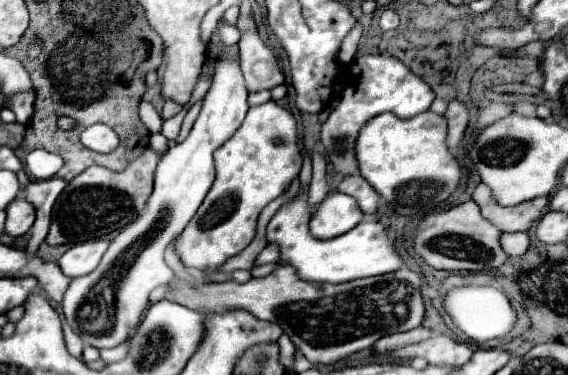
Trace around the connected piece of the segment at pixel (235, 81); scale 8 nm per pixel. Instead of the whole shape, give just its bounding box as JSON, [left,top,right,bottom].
[62,54,248,348]

